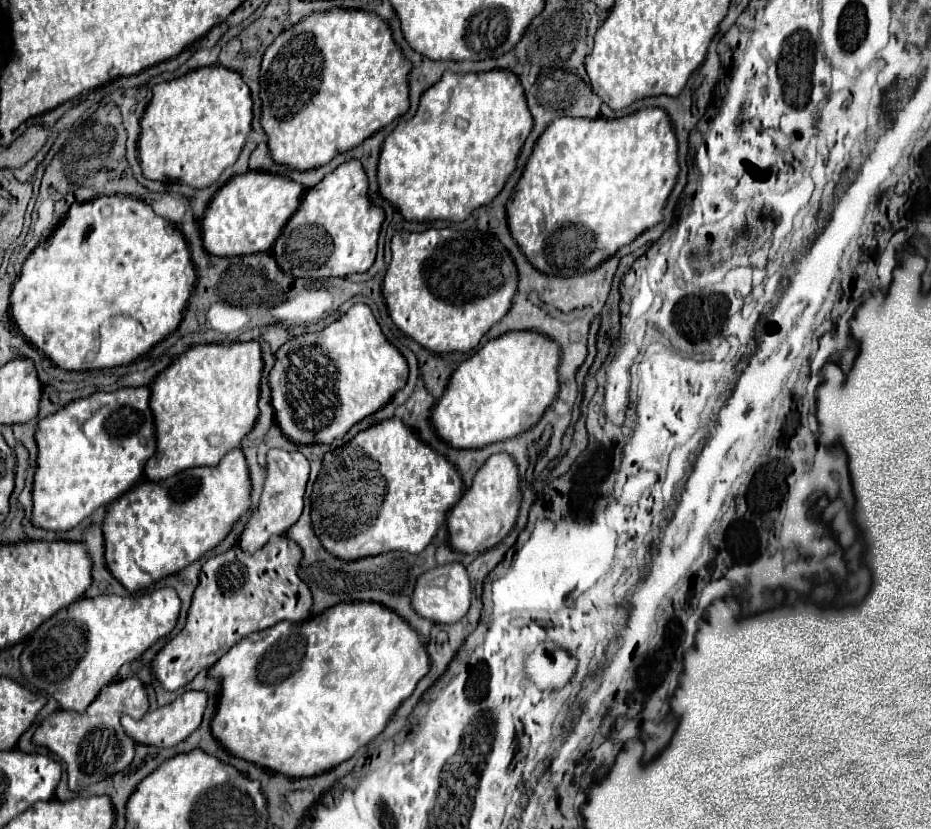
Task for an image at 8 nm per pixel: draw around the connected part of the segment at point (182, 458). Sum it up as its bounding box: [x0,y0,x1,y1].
[145,342,261,482]

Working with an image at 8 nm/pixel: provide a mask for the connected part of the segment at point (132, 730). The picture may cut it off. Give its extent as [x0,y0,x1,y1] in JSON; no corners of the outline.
[121,692,207,748]

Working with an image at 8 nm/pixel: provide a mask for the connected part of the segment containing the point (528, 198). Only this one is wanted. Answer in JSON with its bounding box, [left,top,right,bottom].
[507,108,679,276]

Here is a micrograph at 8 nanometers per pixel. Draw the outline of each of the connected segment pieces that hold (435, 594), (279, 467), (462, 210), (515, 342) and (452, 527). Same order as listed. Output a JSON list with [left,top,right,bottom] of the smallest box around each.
[[411,562,471,624],[237,448,309,550],[377,70,533,222],[431,332,559,448],[447,452,521,554]]

